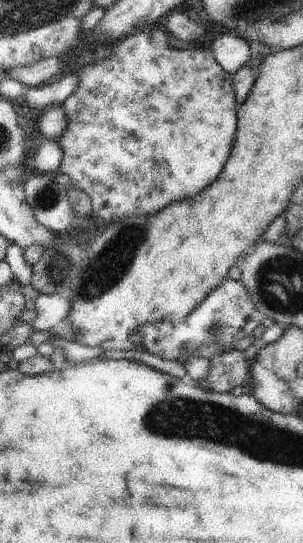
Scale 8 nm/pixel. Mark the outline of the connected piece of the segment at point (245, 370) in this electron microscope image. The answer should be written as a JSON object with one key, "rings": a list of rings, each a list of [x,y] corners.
{"rings":[[[243,343],[228,346],[229,352],[210,361],[211,371],[205,380],[213,391],[230,393],[235,386],[244,385],[248,381],[251,362],[243,356],[245,346]]]}

